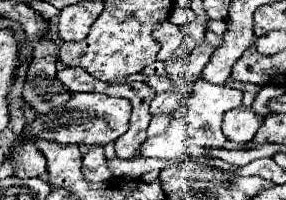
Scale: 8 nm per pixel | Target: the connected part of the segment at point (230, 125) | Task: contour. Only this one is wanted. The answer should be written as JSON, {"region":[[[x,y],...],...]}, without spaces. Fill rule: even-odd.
{"region":[[[237,107],[223,115],[223,133],[229,141],[247,143],[255,137],[261,121],[261,115],[253,113],[251,107]]]}

